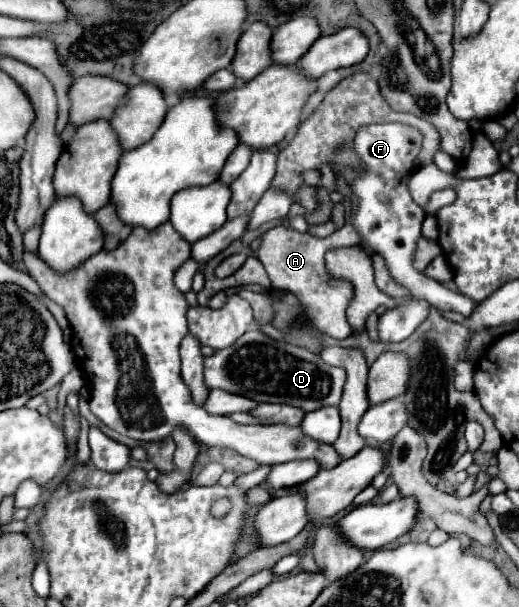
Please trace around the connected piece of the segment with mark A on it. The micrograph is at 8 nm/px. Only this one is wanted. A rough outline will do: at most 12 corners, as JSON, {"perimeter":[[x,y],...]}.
{"perimeter":[[276,225],[256,257],[272,287],[294,293],[318,331],[346,339],[348,281],[326,275],[336,242],[358,245],[344,227],[320,239]]}

